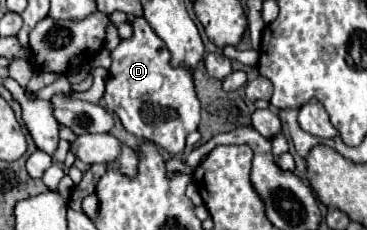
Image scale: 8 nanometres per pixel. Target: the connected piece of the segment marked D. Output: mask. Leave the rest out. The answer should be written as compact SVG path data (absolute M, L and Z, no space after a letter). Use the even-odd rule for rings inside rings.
M143 16L135 18L131 26L133 36L129 40L121 40L121 44L111 52L113 64L109 78L105 80L103 94L105 108L111 110L133 136L153 140L169 154L181 154L187 134L197 130L201 120L193 74L185 68L169 66L169 50Z

